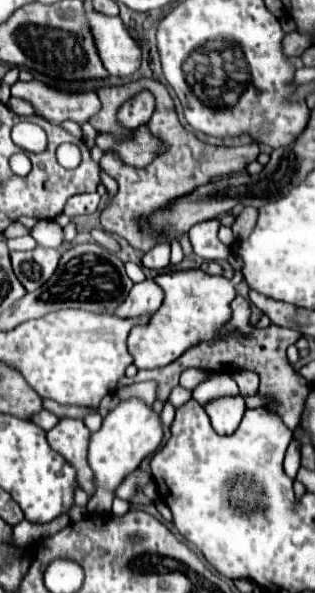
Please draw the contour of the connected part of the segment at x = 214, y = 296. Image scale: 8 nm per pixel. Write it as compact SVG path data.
M194 268L194 270L172 270L172 272L156 276L154 280L162 286L162 290L166 294L164 302L146 326L134 328L128 336L128 348L130 348L130 354L134 356L134 366L138 370L166 366L166 364L174 362L178 356L182 356L184 350L188 350L190 346L204 342L204 340L212 340L216 336L216 332L220 330L220 326L230 320L230 302L236 296L236 288L234 288L236 282L234 280L228 280L222 276L204 276L204 272L198 268Z

